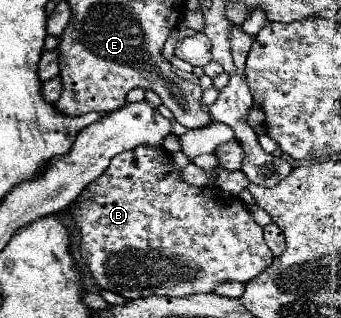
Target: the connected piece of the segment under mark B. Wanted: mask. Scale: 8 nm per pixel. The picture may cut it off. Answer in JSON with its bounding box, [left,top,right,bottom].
[68,145,274,299]

